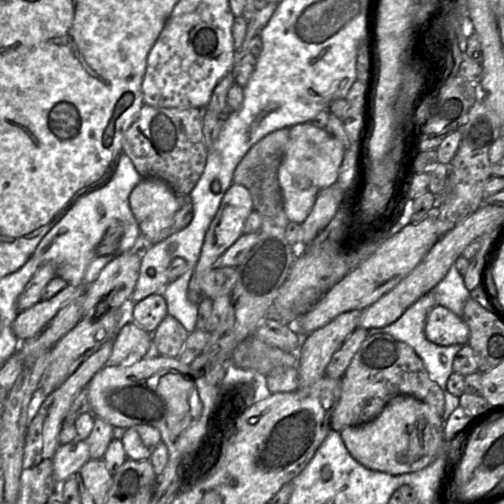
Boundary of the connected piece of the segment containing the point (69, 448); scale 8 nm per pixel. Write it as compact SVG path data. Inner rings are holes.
M76 438L67 445L60 445L53 459L53 476L58 484L73 477L90 460L85 440Z

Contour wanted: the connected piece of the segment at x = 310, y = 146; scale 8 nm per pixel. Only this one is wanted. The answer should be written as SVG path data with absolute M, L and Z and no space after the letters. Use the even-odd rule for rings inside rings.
M311 123L290 127L289 140L277 177L282 191L284 211L291 222L301 224L310 213L320 190L337 182L346 148L325 129Z

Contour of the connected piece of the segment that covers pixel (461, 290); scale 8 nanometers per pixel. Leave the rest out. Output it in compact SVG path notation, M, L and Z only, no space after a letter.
M455 263L432 291L437 305L449 309L459 317L463 316L464 304L470 291L465 287L463 276L458 272Z

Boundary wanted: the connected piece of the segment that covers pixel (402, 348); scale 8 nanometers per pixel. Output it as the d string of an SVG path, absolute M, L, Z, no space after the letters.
M389 334L368 335L341 379L340 398L331 415L330 428L341 432L347 427L371 422L398 395L410 395L429 404L438 416L444 413L443 391L431 380L415 350Z

